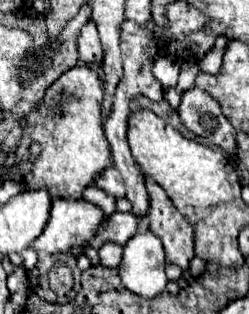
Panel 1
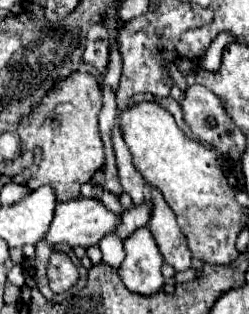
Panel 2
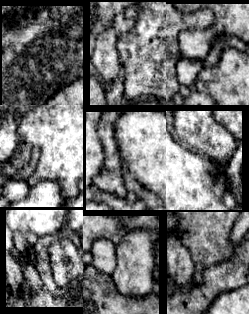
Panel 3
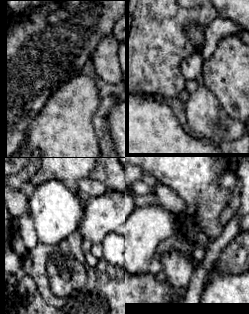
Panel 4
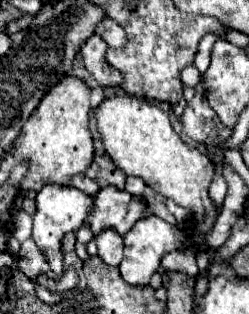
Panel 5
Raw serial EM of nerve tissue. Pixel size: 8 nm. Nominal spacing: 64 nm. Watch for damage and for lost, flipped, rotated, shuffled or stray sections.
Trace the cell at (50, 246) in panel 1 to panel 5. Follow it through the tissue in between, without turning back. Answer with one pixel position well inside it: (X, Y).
(112, 208)

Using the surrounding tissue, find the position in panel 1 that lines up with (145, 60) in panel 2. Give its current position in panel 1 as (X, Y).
(143, 61)

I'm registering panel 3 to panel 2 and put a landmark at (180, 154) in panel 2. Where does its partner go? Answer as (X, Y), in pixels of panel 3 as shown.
(173, 160)

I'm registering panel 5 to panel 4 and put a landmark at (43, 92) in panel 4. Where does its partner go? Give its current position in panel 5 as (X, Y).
(38, 93)

